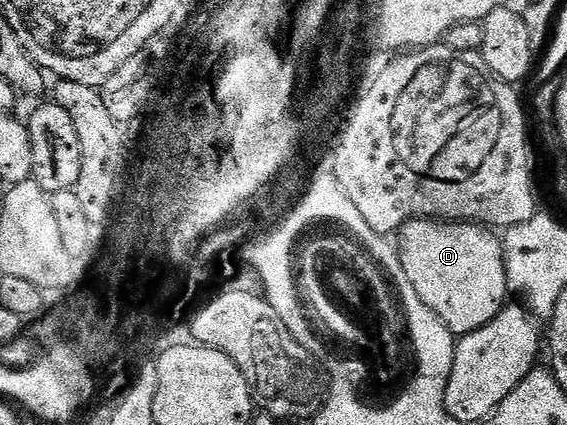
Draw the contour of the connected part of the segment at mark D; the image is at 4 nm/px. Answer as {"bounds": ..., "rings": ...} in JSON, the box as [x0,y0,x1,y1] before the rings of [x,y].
{"bounds":[398,218,510,336],"rings":[[[417,218],[407,222],[398,231],[398,249],[402,268],[414,284],[414,292],[422,296],[426,305],[452,329],[453,334],[463,336],[482,328],[498,312],[503,310],[510,291],[507,284],[507,274],[504,271],[503,248],[501,239],[494,236],[491,229],[471,222],[449,222],[447,220],[429,220]]]}

